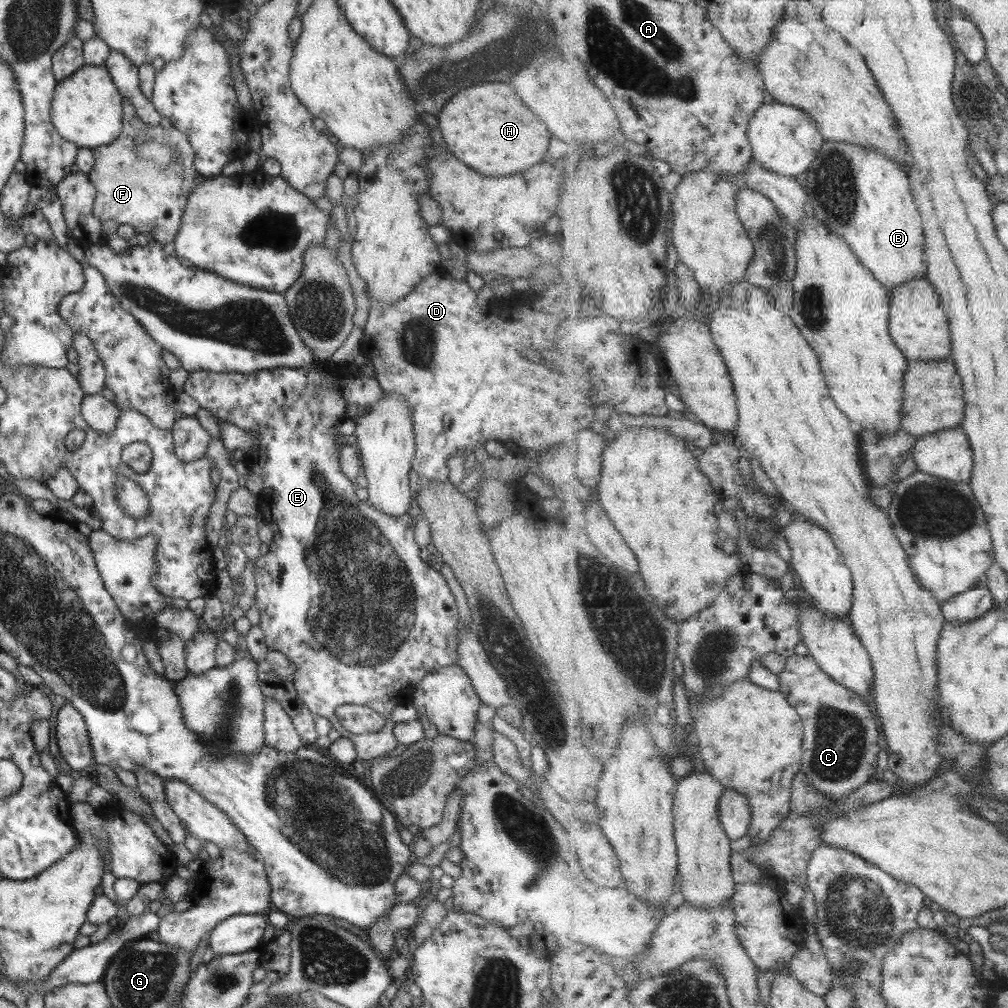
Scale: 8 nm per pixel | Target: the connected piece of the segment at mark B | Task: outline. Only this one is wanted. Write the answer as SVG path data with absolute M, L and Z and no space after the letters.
M826 141L818 157L808 168L806 178L809 207L813 208L817 218L849 243L860 261L873 271L889 292L910 280L927 279L928 266L923 254L924 218L913 196L908 174L897 161L871 147Z

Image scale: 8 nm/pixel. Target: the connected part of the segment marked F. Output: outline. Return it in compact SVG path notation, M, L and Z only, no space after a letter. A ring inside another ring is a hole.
M122 98L122 129L113 142L90 149L94 156L93 168L86 174L93 184L96 195L92 213L103 223L113 219L118 224L128 224L134 232L143 234L152 241L162 245L172 242L177 232L181 213L186 203L186 194L194 185L194 178L199 175L193 168L193 149L185 134L175 130L162 128L159 124L145 124L136 114L131 101Z

